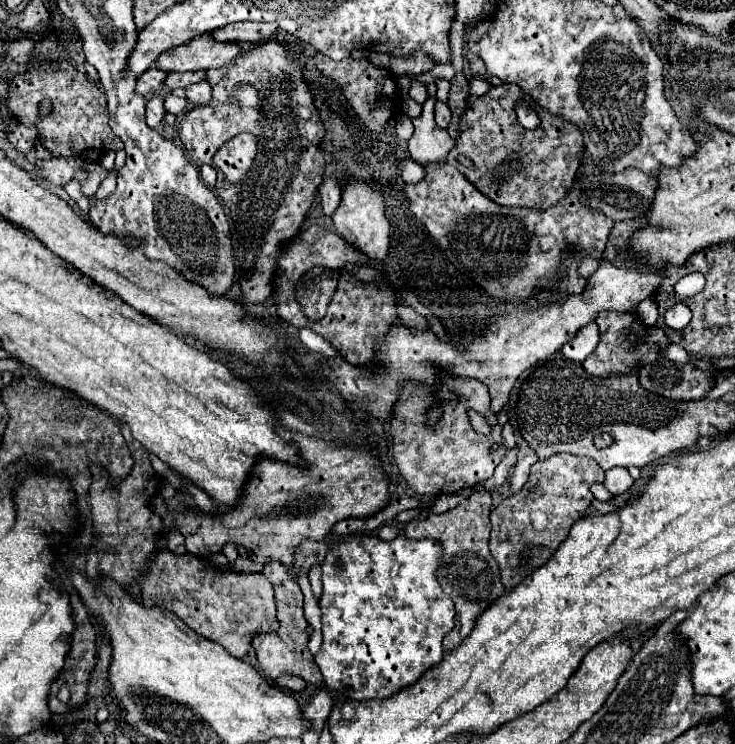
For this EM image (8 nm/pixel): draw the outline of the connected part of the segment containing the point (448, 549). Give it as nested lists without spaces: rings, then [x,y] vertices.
[[[476,491],[470,497],[466,497],[460,505],[454,509],[430,515],[426,519],[416,519],[406,525],[406,537],[410,539],[424,539],[434,537],[440,539],[444,545],[444,559],[440,567],[440,585],[444,587],[446,595],[456,605],[456,625],[454,629],[444,637],[444,647],[450,651],[452,647],[460,645],[472,631],[474,619],[504,593],[504,585],[500,581],[500,567],[490,555],[488,539],[490,539],[490,509],[492,499],[486,491]]]

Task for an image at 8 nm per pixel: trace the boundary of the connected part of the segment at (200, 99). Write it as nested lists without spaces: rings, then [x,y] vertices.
[[[200,81],[196,85],[186,87],[186,97],[194,105],[208,105],[212,101],[212,87],[208,81]]]

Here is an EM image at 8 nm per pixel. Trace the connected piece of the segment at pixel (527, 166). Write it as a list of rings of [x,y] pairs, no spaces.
[[[512,83],[498,85],[484,97],[470,97],[470,105],[460,117],[462,133],[456,139],[456,147],[448,155],[448,163],[458,163],[458,155],[472,159],[476,169],[466,169],[462,165],[458,165],[458,169],[494,203],[544,211],[570,193],[584,141],[574,123],[564,121],[540,107],[536,109],[540,125],[536,129],[524,129],[516,121],[516,103],[520,99],[526,99],[526,95]]]

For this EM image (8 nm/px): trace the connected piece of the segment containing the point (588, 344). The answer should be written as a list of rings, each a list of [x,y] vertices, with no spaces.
[[[588,323],[586,327],[582,327],[576,335],[576,339],[572,339],[561,348],[562,356],[571,361],[584,361],[600,343],[600,333],[596,323]]]

